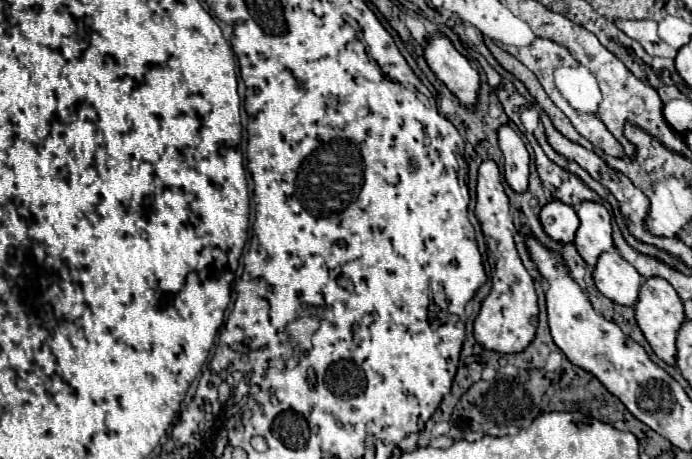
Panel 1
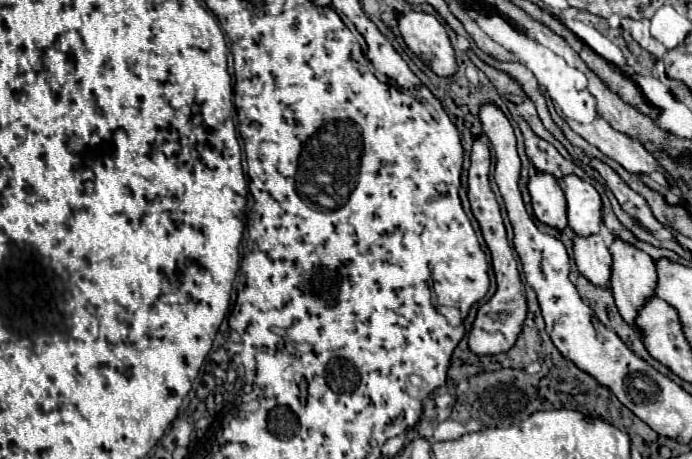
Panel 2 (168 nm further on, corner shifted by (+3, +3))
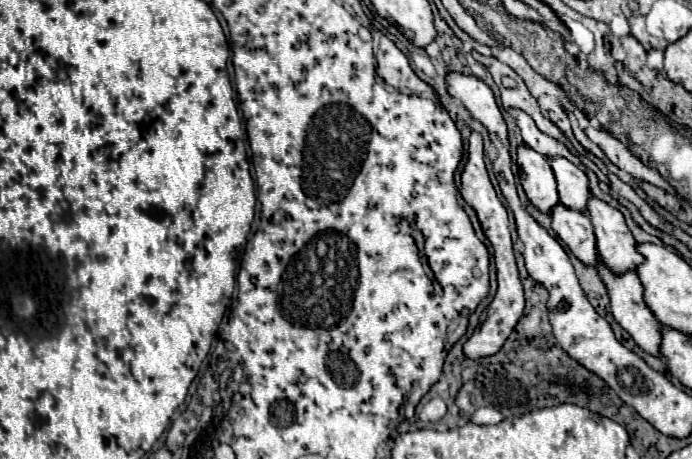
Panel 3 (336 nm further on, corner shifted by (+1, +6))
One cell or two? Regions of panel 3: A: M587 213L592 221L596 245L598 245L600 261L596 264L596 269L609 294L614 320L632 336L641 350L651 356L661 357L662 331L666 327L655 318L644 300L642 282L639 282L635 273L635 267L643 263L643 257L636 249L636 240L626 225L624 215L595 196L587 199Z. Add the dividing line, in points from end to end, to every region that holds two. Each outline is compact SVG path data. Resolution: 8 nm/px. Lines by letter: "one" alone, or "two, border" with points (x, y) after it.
A: two, border (600, 260), (617, 274), (625, 270), (634, 271)

